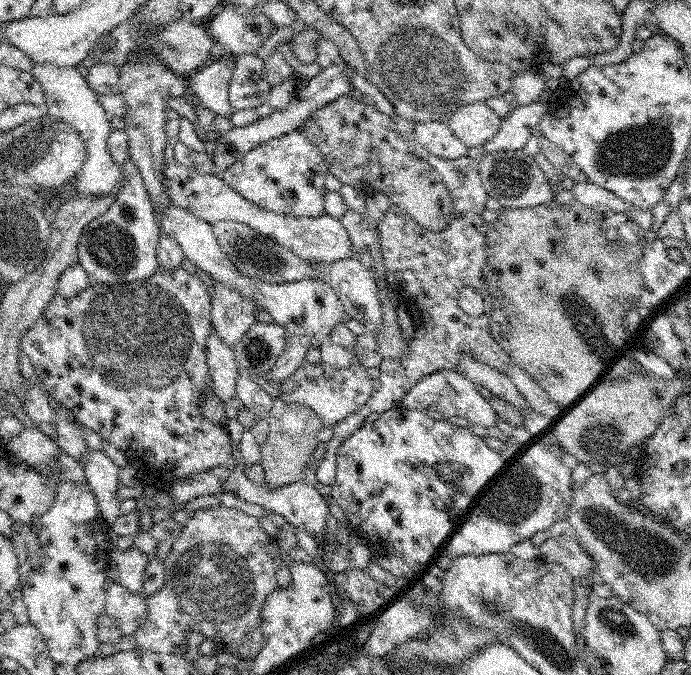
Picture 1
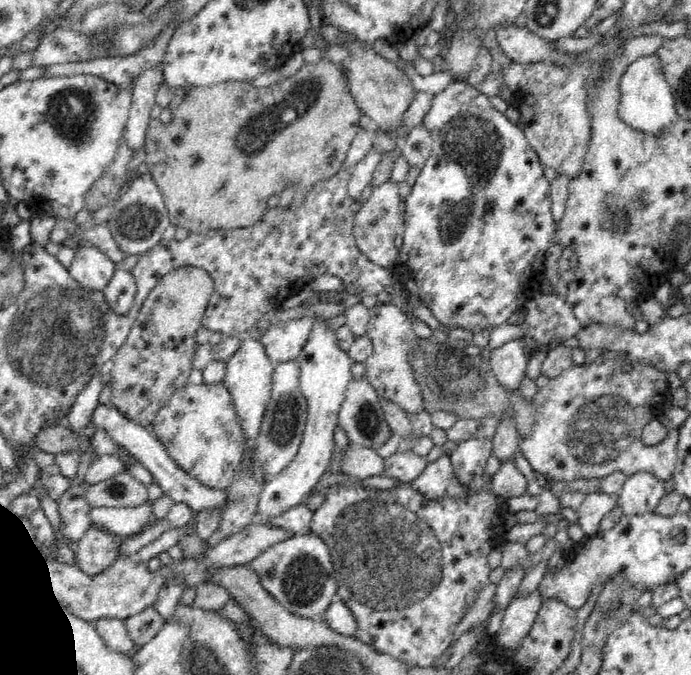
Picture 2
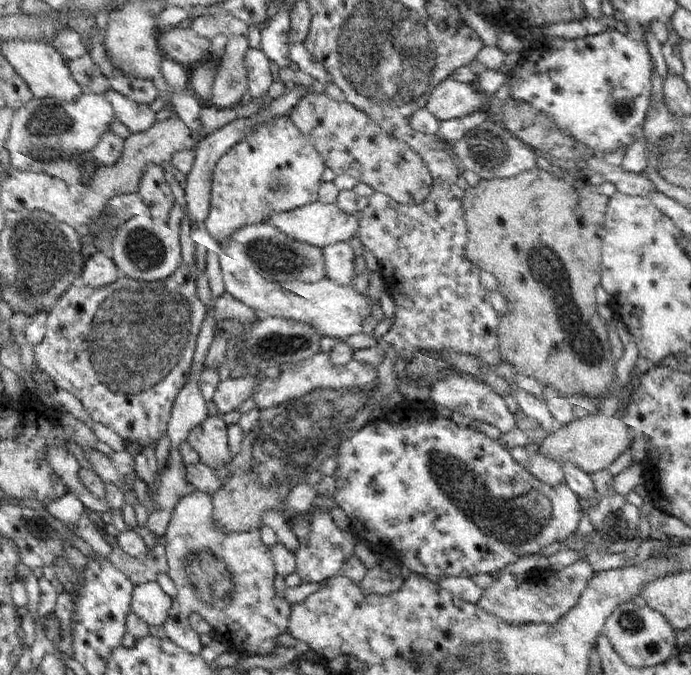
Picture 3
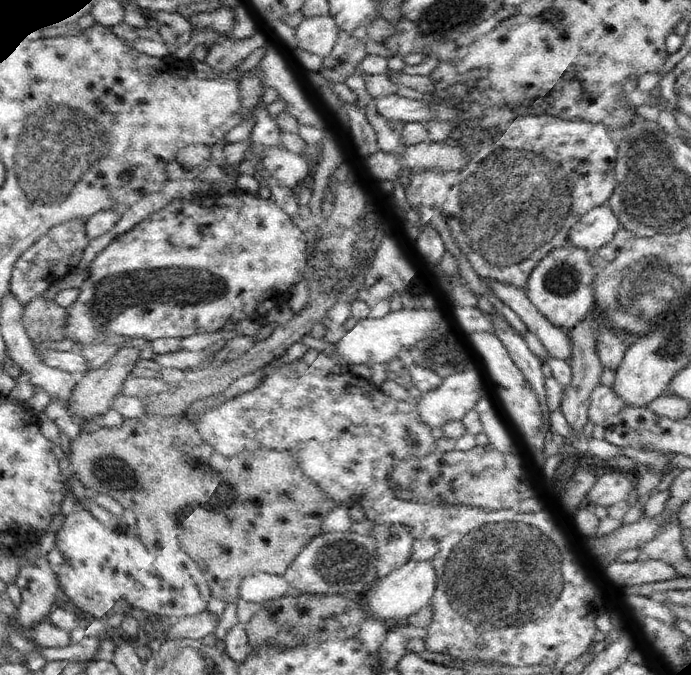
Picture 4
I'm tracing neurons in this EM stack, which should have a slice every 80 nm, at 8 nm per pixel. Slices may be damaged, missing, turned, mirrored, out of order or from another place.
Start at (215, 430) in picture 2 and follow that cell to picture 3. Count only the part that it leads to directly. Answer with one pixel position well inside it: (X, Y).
(274, 170)

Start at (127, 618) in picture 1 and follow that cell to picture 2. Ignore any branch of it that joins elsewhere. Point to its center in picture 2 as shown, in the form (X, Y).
(642, 492)

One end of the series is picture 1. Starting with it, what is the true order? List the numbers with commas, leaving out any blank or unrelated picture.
1, 2, 3, 4

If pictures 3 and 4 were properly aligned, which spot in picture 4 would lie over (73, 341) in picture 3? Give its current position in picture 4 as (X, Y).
(578, 153)

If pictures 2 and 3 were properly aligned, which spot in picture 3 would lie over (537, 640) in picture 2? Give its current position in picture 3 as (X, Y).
(25, 465)

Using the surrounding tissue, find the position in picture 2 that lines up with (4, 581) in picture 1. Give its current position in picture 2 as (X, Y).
(639, 620)

